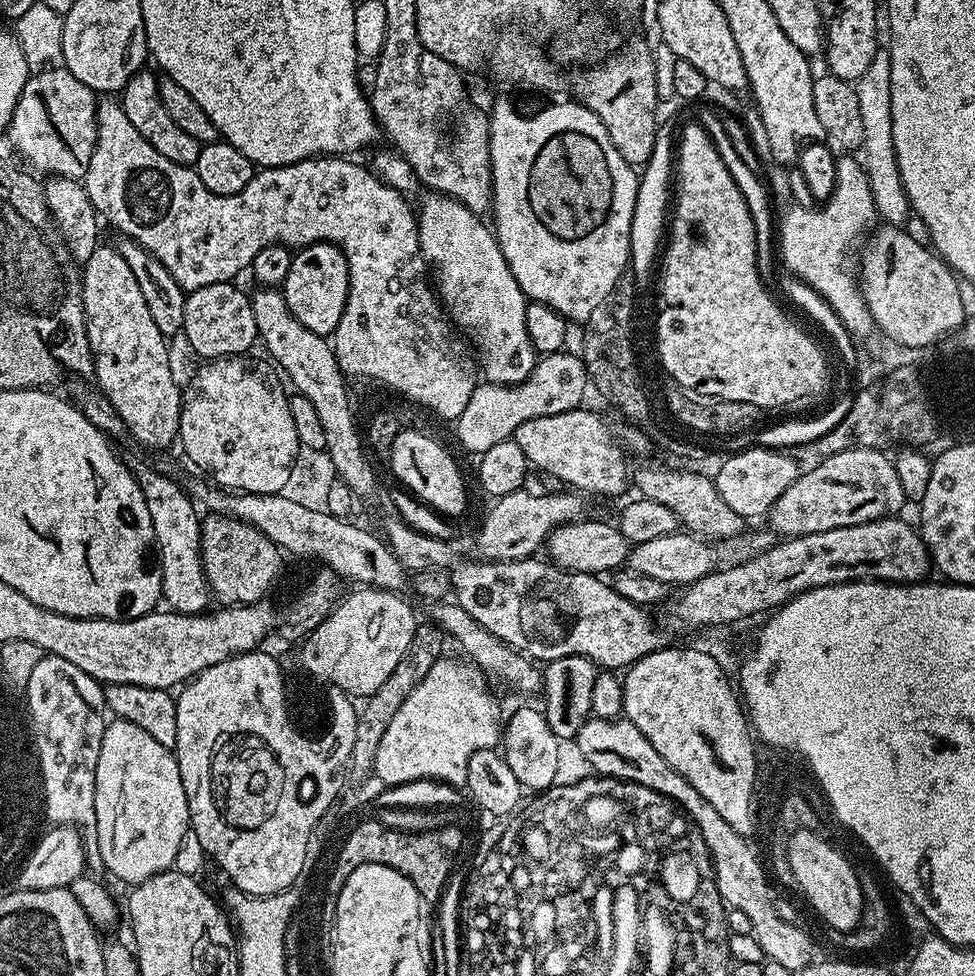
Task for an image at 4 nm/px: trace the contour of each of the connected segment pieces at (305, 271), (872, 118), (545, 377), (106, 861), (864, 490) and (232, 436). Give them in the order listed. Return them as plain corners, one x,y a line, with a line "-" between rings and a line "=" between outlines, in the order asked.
309,244
295,253
290,262
290,274
282,286
290,312
306,330
328,338
333,335
348,301
348,260
338,244
=
877,50
870,58
870,66
862,73
862,78
854,81
858,94
858,107
862,113
864,147
862,163
868,176
870,190
874,198
877,217
888,226
904,226
912,212
902,178
898,174
898,162
894,154
894,126
890,122
890,58
891,51
=
568,351
541,355
532,375
522,384
477,383
474,394
470,394
470,402
466,402
466,410
462,410
454,422
461,446
468,452
482,454
490,450
490,446
498,446
498,442
515,437
518,426
530,422
530,418
566,414
581,407
585,403
584,391
590,388
586,366
577,353
575,356
=
115,718
105,725
102,749
99,750
98,766
95,768
94,808
101,865
112,875
128,883
128,886
135,886
154,874
169,871
175,865
173,862
191,827
181,771
173,751
155,741
140,726
=
851,447
825,456
812,469
801,471
800,477
786,486
782,498
774,502
766,517
767,527
777,537
791,538
838,530
842,526
858,526
862,522
895,516
906,504
902,482
898,482
895,463
874,448
=
241,354
239,356
225,356
211,361
210,367
204,368
203,372
200,373
200,377
198,377
194,386
193,398
190,400
184,414
184,440
189,451
187,459
191,463
196,463
201,468
201,473
207,474
206,472
209,472
213,477
208,476
222,489
239,490
241,493
252,493
254,495
283,493
286,486
286,478
290,478
290,470
294,466
296,455
301,450
298,430
294,430
294,418
290,414
290,406
288,405
290,396
289,393
284,393
285,381
282,379
281,373
267,359
264,360
255,360
252,354

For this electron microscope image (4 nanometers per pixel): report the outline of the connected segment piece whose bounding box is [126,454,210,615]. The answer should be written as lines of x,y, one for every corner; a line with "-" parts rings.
129,455
126,463
146,498
146,510
150,510
150,522
154,526
154,552
155,555
160,555
158,571
163,603
171,611
184,615
203,613
209,607
207,604
208,600
210,601
210,589
200,557
202,516
196,513
197,505
182,487
179,479
163,476
152,468
143,455

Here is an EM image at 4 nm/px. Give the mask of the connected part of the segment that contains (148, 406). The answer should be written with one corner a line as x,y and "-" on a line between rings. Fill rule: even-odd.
97,246
94,254
90,254
90,258
83,261
82,279
84,317
92,351
94,380
100,383
99,391
113,404
125,426
136,431
141,440
146,440
149,444
167,444
169,437
178,431
176,388
172,385
172,377
169,376
168,370
169,341
162,334
162,330
154,326
154,318
150,318
146,298
142,298
142,289
138,287
134,273
130,271
130,266
126,266
126,258
122,258
122,254
118,254
115,247

